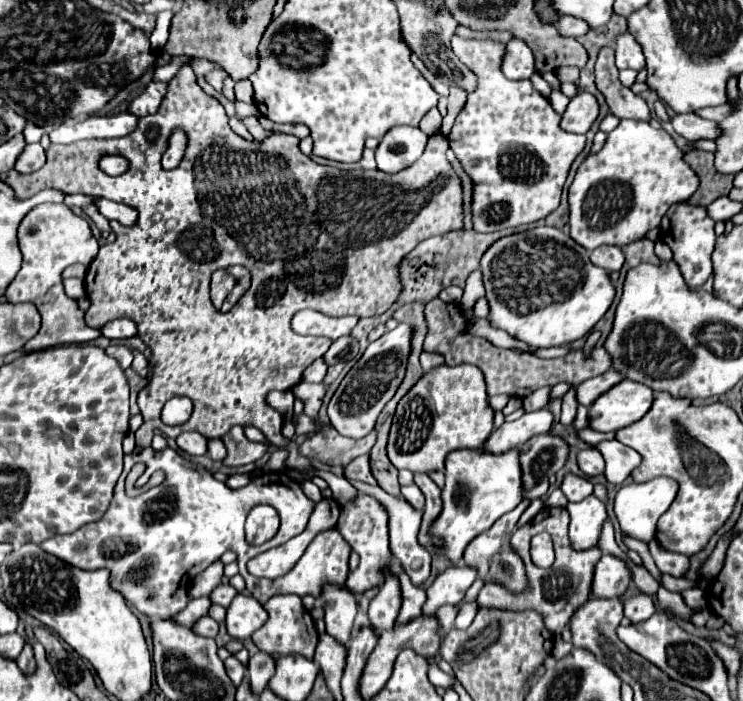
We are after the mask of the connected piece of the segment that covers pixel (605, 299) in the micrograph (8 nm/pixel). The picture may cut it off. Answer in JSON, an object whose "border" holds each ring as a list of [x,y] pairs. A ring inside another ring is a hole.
{"border":[[[534,227],[496,239],[480,259],[488,299],[488,323],[530,347],[558,347],[584,337],[610,307],[616,291],[604,269],[590,263],[588,251],[556,227]]]}

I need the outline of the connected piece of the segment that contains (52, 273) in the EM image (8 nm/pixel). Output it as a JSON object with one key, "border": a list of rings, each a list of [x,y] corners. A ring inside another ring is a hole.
{"border":[[[44,203],[34,207],[18,227],[18,241],[22,251],[22,269],[6,289],[10,303],[30,301],[38,307],[41,328],[35,337],[26,343],[26,351],[40,351],[62,343],[84,343],[100,335],[98,329],[90,329],[84,321],[76,299],[70,299],[62,287],[62,271],[68,265],[88,265],[98,253],[98,241],[94,239],[88,223],[74,215],[64,203]]]}

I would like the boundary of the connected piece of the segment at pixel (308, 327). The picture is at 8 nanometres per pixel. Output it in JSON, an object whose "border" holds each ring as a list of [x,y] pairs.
{"border":[[[304,309],[298,311],[292,318],[292,329],[300,335],[326,335],[330,339],[338,339],[340,335],[346,335],[354,329],[358,323],[356,317],[326,317],[318,311]]]}

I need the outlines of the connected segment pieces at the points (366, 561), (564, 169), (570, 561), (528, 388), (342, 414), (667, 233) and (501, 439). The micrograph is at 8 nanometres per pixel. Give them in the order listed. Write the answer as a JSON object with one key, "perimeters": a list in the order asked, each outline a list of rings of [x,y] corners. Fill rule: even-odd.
{"perimeters":[[[[368,495],[356,497],[354,501],[350,501],[342,507],[336,529],[342,533],[342,537],[348,541],[348,545],[360,555],[358,569],[350,573],[350,591],[354,595],[362,595],[368,589],[380,587],[388,575],[388,567],[390,567],[390,559],[392,559],[390,545],[388,545],[388,515],[386,515],[384,507]]],[[[452,39],[454,55],[478,77],[478,89],[468,95],[464,109],[456,117],[456,123],[448,135],[450,149],[456,153],[464,171],[472,179],[472,223],[476,231],[500,231],[506,227],[518,227],[544,219],[560,205],[560,193],[568,177],[570,165],[584,149],[584,135],[566,133],[558,127],[560,115],[552,109],[546,97],[542,97],[528,79],[510,81],[502,75],[500,63],[504,55],[504,43],[496,41],[470,41]]],[[[544,507],[532,521],[528,521],[526,525],[518,527],[516,533],[512,535],[512,547],[518,551],[518,555],[522,557],[524,565],[526,565],[526,573],[528,573],[528,591],[522,595],[522,603],[512,603],[512,593],[510,591],[496,591],[494,583],[486,583],[476,599],[478,607],[490,607],[490,609],[512,609],[516,613],[520,613],[522,609],[538,609],[538,613],[542,613],[544,625],[546,629],[550,629],[550,633],[558,635],[562,633],[562,629],[566,627],[566,623],[570,621],[572,613],[588,599],[590,595],[590,583],[592,583],[592,571],[596,561],[602,557],[600,549],[586,549],[586,551],[578,551],[578,549],[570,549],[570,537],[568,537],[568,513],[564,507]],[[538,533],[550,533],[552,541],[554,541],[554,551],[556,551],[556,561],[552,567],[548,569],[540,569],[532,563],[530,559],[530,539]]],[[[440,299],[428,301],[424,315],[428,321],[428,335],[424,341],[424,349],[432,351],[432,353],[442,353],[446,357],[446,365],[470,363],[470,365],[476,365],[478,369],[482,369],[486,383],[490,385],[490,395],[506,393],[510,397],[526,397],[528,393],[532,393],[544,385],[556,385],[562,381],[580,385],[582,381],[602,375],[606,369],[610,369],[610,357],[604,351],[604,347],[594,349],[590,355],[586,355],[582,349],[570,351],[566,357],[558,357],[558,359],[538,359],[538,357],[522,353],[522,351],[498,349],[488,339],[464,333],[466,317],[458,311],[456,305],[452,307]]],[[[400,323],[396,329],[386,331],[380,339],[372,341],[366,347],[364,355],[342,379],[340,387],[336,389],[328,405],[330,425],[334,425],[338,433],[350,439],[362,439],[374,429],[376,417],[380,415],[382,407],[392,399],[392,395],[396,393],[398,385],[404,379],[406,359],[410,353],[410,333],[412,333],[412,327],[406,323]]],[[[674,203],[662,219],[662,241],[672,249],[674,261],[680,265],[682,277],[690,289],[698,289],[712,275],[712,251],[716,245],[714,221],[708,217],[706,207],[692,207],[686,203]]],[[[532,411],[524,413],[518,421],[514,423],[504,423],[502,427],[494,429],[486,443],[480,447],[486,453],[506,453],[506,449],[516,449],[518,445],[526,443],[530,437],[538,433],[546,433],[552,423],[552,413],[550,411]]]]}

